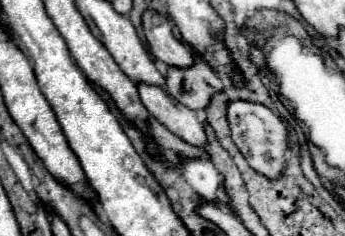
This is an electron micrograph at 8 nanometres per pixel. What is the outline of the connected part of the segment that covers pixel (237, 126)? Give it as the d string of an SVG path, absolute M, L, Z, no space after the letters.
M231 102L227 108L227 118L233 142L241 150L249 166L267 178L281 178L285 172L285 150L289 148L289 132L283 122L263 104L251 102Z

